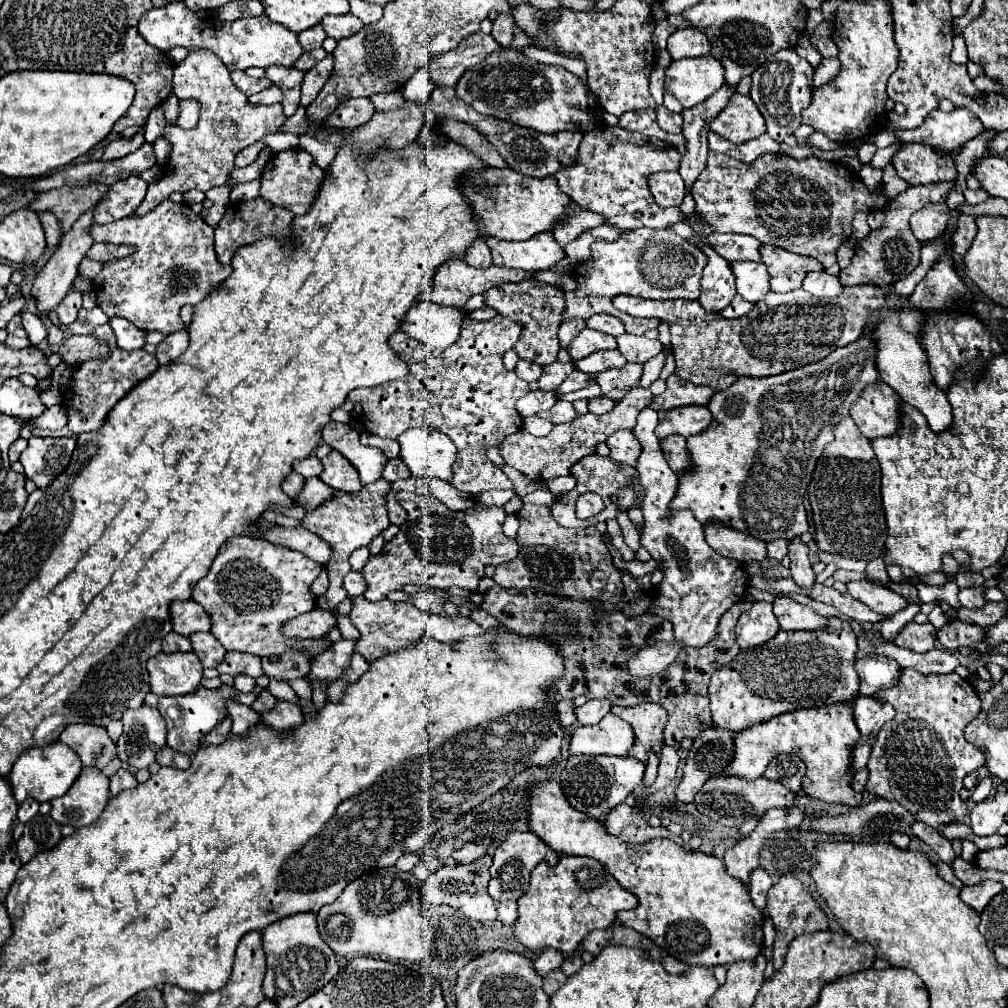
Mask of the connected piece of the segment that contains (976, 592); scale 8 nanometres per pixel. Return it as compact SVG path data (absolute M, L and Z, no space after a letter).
M966 587L966 589L960 589L958 601L966 609L980 609L986 603L984 597L982 597L982 587Z

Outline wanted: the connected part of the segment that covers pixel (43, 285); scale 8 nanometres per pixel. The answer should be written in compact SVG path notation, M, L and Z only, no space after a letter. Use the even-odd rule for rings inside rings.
M94 207L88 213L82 213L78 217L78 221L72 225L72 229L62 237L58 249L54 251L54 255L48 259L48 263L42 267L42 271L38 273L34 287L32 287L32 295L36 297L36 307L40 313L48 313L50 309L56 309L58 303L66 297L74 277L78 275L78 265L82 261L82 257L86 255L86 251L92 247L94 239L90 237L90 227L92 227L92 217L94 217Z

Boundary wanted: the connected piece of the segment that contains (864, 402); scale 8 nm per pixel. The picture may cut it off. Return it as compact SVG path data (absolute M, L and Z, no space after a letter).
M878 381L858 395L854 407L850 407L850 417L864 437L888 437L894 435L898 427L898 403L900 397L896 391Z

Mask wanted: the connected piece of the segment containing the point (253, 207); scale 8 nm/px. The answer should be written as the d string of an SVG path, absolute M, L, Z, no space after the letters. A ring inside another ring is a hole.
M256 197L256 199L250 199L250 201L244 201L244 203L230 203L224 217L220 219L220 223L216 225L216 255L218 255L218 261L222 265L228 265L234 257L234 253L242 247L242 245L250 245L258 239L264 239L264 237L272 237L272 239L288 239L290 237L290 227L292 227L292 219L294 219L294 213L292 211L286 211L284 207L278 207L278 205L272 205L270 201L262 199L262 197Z

